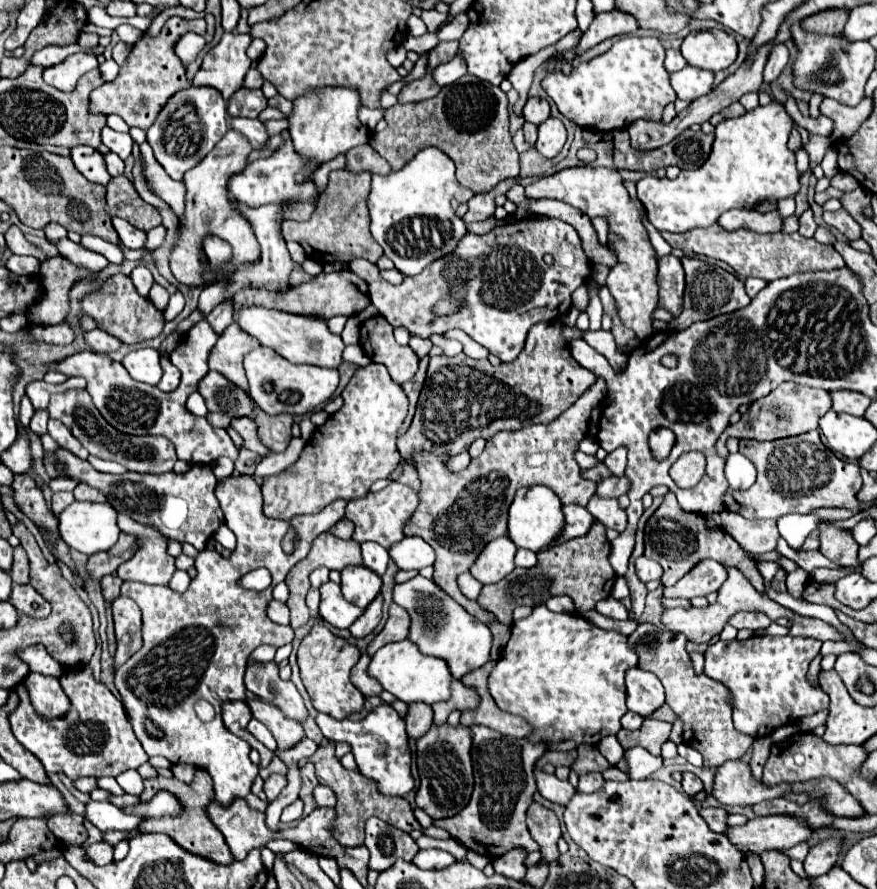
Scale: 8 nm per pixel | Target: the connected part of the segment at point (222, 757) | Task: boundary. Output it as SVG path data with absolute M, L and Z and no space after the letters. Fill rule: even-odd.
M251 475L227 477L225 481L221 481L217 485L215 495L225 513L225 525L237 537L235 551L232 552L229 559L221 557L214 549L205 549L200 552L195 557L197 577L191 581L191 587L187 589L187 593L175 593L169 587L145 585L145 583L135 583L135 581L125 581L121 585L121 595L131 597L143 611L143 623L145 623L143 641L145 643L143 643L141 651L137 651L125 665L119 667L119 671L115 671L115 687L121 695L121 701L125 705L129 721L133 725L133 731L135 731L137 739L141 741L143 749L147 751L147 755L163 755L171 763L195 763L195 767L209 771L215 785L223 785L223 789L241 789L241 797L245 797L251 791L251 783L255 779L257 765L253 765L249 759L249 751L251 751L249 743L245 743L237 735L229 733L229 729L225 729L223 719L221 719L221 703L231 701L231 699L245 699L247 689L243 683L243 675L245 675L247 657L255 647L259 647L263 643L281 647L281 645L293 641L293 635L295 635L293 627L273 623L267 617L267 605L273 599L271 591L279 581L283 581L287 577L287 573L291 571L291 567L297 561L307 557L313 539L317 535L321 535L323 531L329 531L345 515L347 501L337 499L331 505L327 505L323 511L319 511L317 515L299 515L299 517L293 517L291 521L277 521L277 519L269 519L267 515L261 513L263 511L261 487L255 483L255 479ZM291 527L301 527L301 539L295 541L293 553L285 553L281 543ZM257 567L265 567L271 571L271 577L273 577L271 587L267 587L265 591L259 591L259 593L239 587L237 579ZM197 699L205 699L215 707L217 715L213 721L203 723L197 717L197 713L193 709Z

